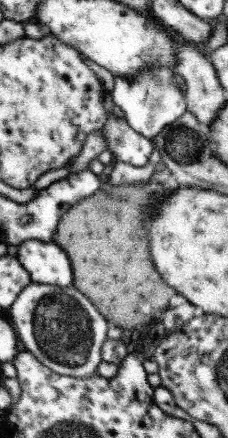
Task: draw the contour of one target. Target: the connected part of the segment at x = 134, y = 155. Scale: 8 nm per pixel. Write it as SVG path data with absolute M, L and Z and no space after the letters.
M105 91L103 108L107 112L107 120L100 130L107 141L107 150L116 161L131 166L146 166L147 158L151 156L151 140L129 128L123 118L115 118L111 112L113 105L109 93Z

